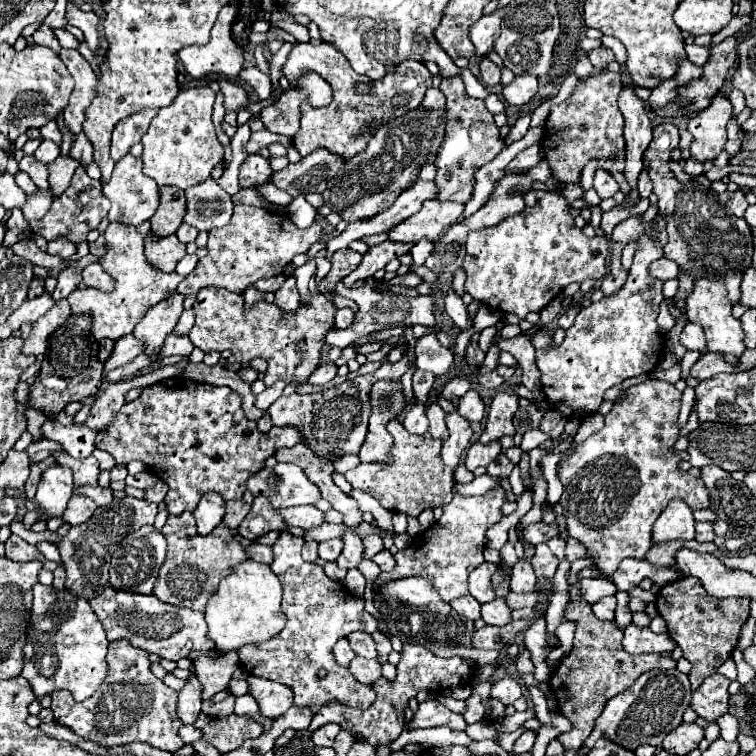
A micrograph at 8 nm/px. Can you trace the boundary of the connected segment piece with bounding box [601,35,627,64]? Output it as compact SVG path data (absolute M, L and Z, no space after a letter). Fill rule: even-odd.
M604 35L601 38L601 43L605 47L610 48L614 52L616 60L620 64L625 63L625 61L627 60L627 51L624 45L619 40L617 40L613 36ZM621 59L624 59L624 60L621 60Z

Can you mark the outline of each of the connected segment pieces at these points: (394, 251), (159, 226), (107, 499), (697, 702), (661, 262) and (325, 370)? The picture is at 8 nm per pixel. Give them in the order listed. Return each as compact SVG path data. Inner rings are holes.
M381 242L369 248L369 252L363 256L363 262L347 276L343 278L343 284L347 288L353 288L359 280L365 280L369 276L373 276L377 270L385 268L387 262L391 262L393 258L399 258L401 254L407 254L411 250L411 246L407 244L397 244L397 242Z
M175 186L161 188L159 196L159 210L151 218L151 232L155 236L167 236L177 232L177 228L181 226L187 214L187 202L185 192Z
M87 486L87 490L75 490L75 492L79 492L79 494L85 494L85 496L89 496L97 506L109 506L113 500L115 500L115 496L113 496L113 490L107 486L107 488L101 488L101 486L97 486L97 488L91 488L91 486Z
M721 674L707 676L703 680L703 684L693 692L691 708L707 720L719 718L719 714L725 714L729 708L727 686L729 686L729 678L725 678Z
M659 258L659 260L651 262L649 272L651 272L651 276L655 276L659 280L671 280L671 278L677 278L679 268L675 266L675 262L671 262L667 258Z
M325 362L321 364L309 378L307 378L307 384L313 384L313 386L323 386L327 382L331 382L337 374L337 366L333 362Z

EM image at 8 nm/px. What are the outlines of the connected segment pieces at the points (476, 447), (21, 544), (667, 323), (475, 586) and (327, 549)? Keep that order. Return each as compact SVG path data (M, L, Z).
M493 440L491 444L481 444L481 442L473 442L467 458L465 458L465 466L467 470L475 470L477 466L487 466L491 460L495 460L501 452L501 442Z
M11 534L11 536L9 536L9 540L5 542L5 556L7 556L7 558L11 558L11 560L17 560L17 562L39 560L39 562L43 562L45 570L51 570L51 572L57 568L57 564L55 564L55 562L49 562L49 560L39 552L39 548L37 548L37 546L33 546L33 544L25 542L25 540L23 540L23 538L19 538L17 534Z
M663 302L663 304L661 304L661 308L659 308L657 324L659 324L659 330L661 330L661 332L665 332L665 334L675 326L675 320L673 320L671 312L667 310L667 304L665 304L665 302Z
M483 562L469 574L469 594L473 594L473 598L477 598L481 604L495 598L495 590L491 586L491 576L495 574L495 570L497 564Z
M335 538L335 540L325 540L319 544L319 558L331 562L331 560L337 560L337 556L341 554L343 550L343 540L341 538Z

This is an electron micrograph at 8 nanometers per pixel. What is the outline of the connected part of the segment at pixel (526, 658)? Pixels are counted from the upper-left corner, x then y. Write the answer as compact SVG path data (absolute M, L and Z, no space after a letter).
M523 650L517 658L517 672L519 674L533 674L533 670L535 670L535 666L531 662L531 656L529 656L527 650Z

